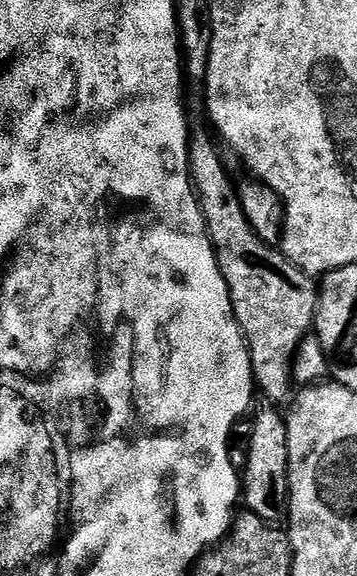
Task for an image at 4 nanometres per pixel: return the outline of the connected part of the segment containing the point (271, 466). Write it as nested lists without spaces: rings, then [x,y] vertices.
[[[272,402],[262,403],[253,420],[249,453],[243,464],[243,504],[248,511],[270,522],[281,522],[289,515],[289,451],[287,426],[282,409]]]

